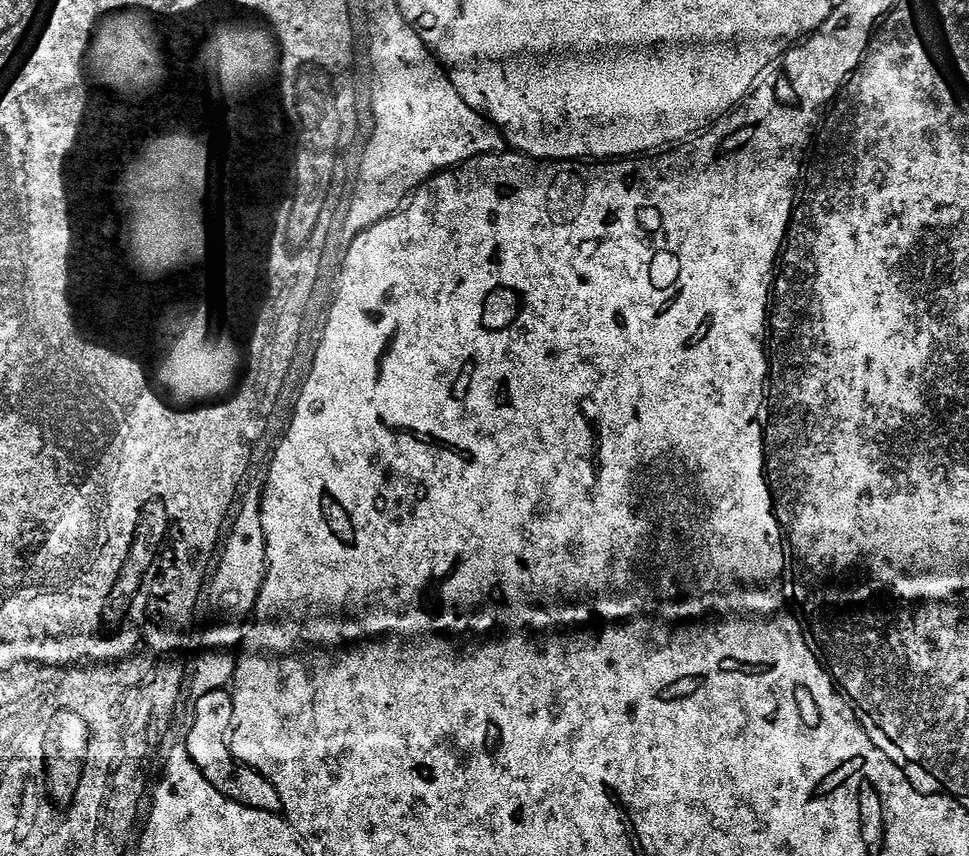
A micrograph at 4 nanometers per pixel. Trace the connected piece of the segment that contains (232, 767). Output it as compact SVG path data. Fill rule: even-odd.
M221 690L210 694L202 694L202 698L198 698L196 703L196 713L192 716L192 724L186 729L186 742L189 746L188 757L190 758L190 763L192 763L192 769L198 774L202 774L204 780L213 781L215 779L214 772L207 764L228 763L230 765L222 772L225 784L223 784L223 787L231 793L232 800L238 802L238 806L246 806L247 808L273 814L283 813L282 798L278 798L278 790L274 790L272 783L261 772L255 772L250 766L237 762L232 753L231 743L227 742L231 727L231 691ZM216 742L220 743L220 745L216 745ZM204 746L205 748L202 748Z

